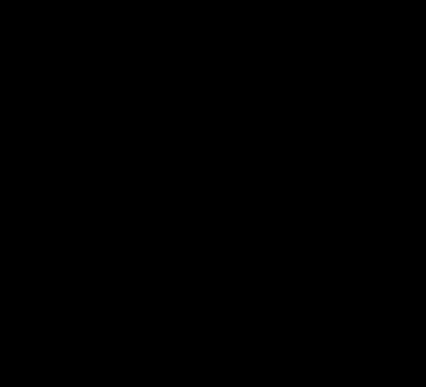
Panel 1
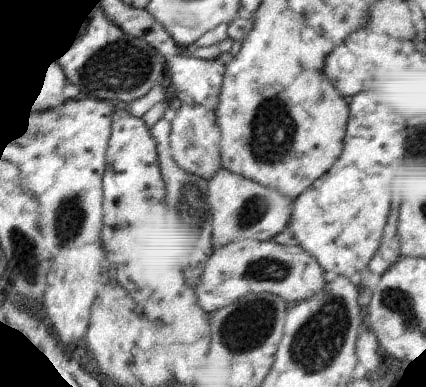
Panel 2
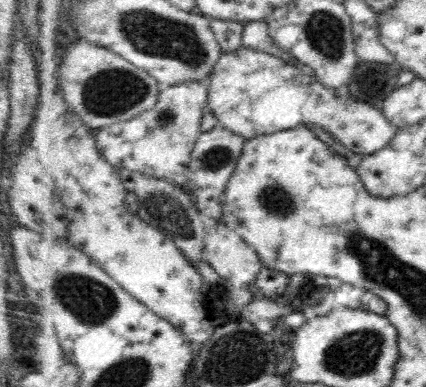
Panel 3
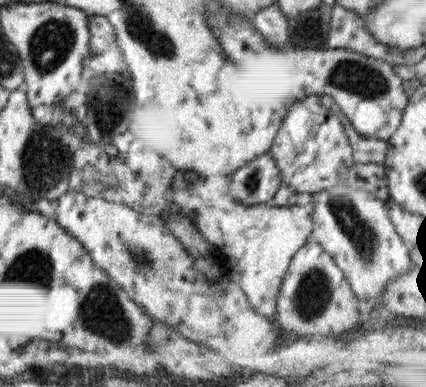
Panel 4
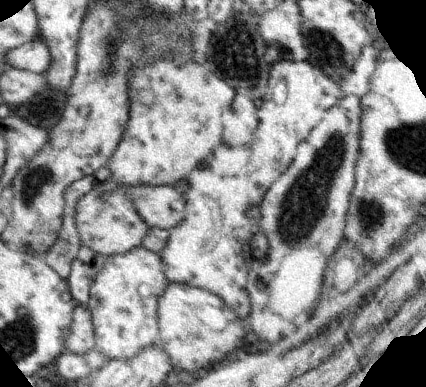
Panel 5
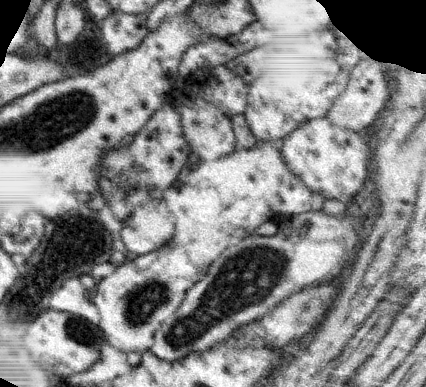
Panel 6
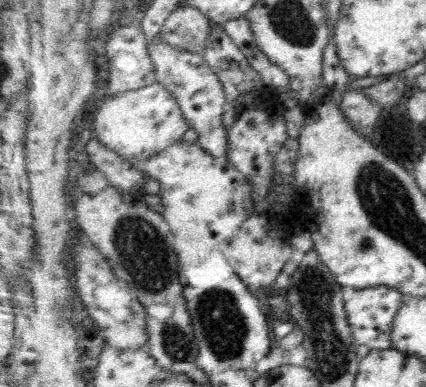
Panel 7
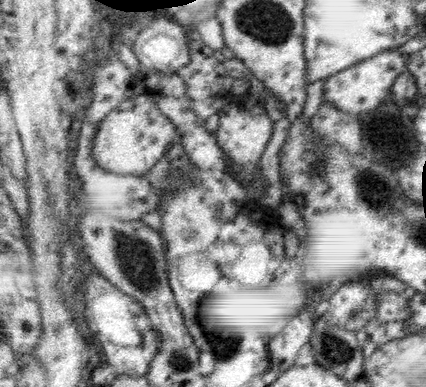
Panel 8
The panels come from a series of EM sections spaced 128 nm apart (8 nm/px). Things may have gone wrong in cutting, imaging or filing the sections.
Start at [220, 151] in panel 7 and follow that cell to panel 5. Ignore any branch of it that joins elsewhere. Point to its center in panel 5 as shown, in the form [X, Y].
[123, 303]

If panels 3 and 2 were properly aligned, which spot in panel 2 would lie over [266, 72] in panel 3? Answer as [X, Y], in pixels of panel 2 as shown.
[359, 222]

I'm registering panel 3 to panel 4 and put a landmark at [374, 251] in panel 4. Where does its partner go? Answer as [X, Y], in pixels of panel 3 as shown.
[154, 33]

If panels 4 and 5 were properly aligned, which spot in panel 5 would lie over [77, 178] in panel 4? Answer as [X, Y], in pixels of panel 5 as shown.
[310, 99]

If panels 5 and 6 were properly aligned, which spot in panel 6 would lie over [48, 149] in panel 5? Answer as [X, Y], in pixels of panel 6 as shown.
[138, 41]

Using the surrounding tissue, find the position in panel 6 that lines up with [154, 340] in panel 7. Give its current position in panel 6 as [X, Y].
[199, 350]

